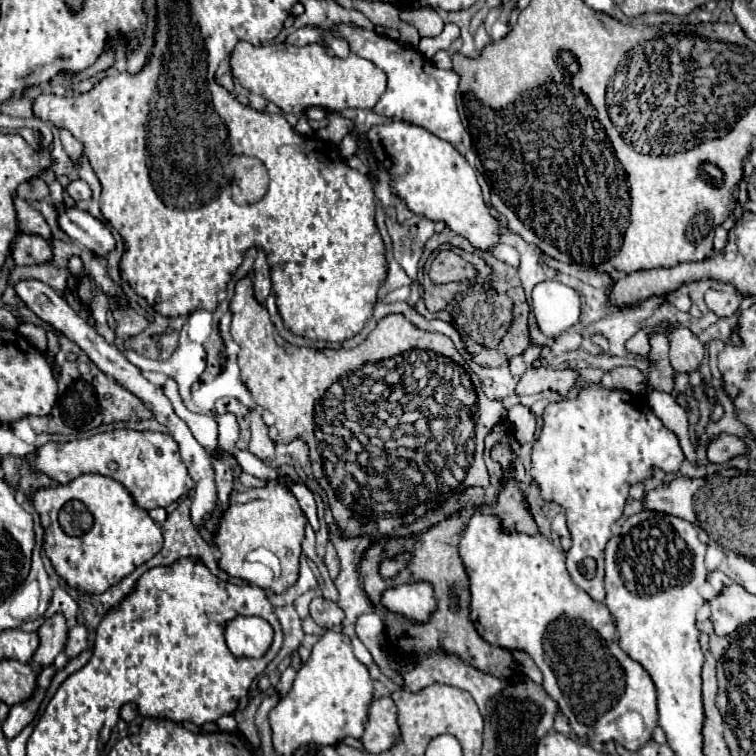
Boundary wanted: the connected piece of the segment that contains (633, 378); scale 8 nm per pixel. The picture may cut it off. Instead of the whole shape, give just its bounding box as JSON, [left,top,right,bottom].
[602,367,646,393]

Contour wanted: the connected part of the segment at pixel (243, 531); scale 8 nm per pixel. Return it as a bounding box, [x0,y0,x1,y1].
[214,477,308,593]

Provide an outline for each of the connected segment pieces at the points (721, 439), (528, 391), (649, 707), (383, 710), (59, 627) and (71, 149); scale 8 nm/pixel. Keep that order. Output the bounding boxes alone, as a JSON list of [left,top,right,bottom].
[[706,433,746,463],[516,367,580,397],[458,511,658,751],[362,697,398,753],[34,613,68,667],[60,129,82,159]]

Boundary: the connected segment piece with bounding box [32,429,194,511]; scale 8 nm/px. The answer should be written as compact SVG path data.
M114 429L96 433L88 439L68 441L68 443L46 443L38 449L32 459L36 469L58 479L60 483L70 483L82 473L100 473L126 487L140 509L168 507L182 495L194 489L194 479L190 477L186 463L180 457L178 443L174 437L158 431L132 431Z

